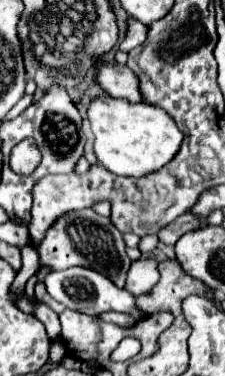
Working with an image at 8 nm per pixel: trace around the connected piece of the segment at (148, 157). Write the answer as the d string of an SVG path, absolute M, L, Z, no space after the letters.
M102 95L90 101L86 117L94 133L94 153L100 165L104 165L114 175L142 177L158 171L178 153L182 143L182 133L178 131L172 117L164 109L146 103L132 105L130 101Z

